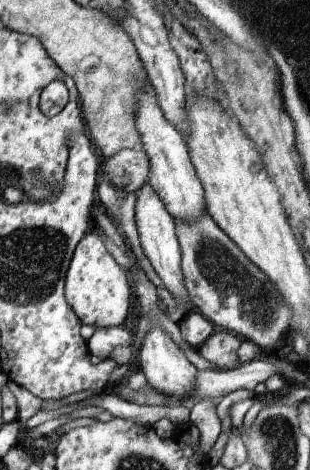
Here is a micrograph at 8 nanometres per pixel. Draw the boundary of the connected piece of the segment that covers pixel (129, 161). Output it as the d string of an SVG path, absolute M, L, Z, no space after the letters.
M124 148L104 162L104 170L113 187L136 193L149 182L150 158L141 148Z

